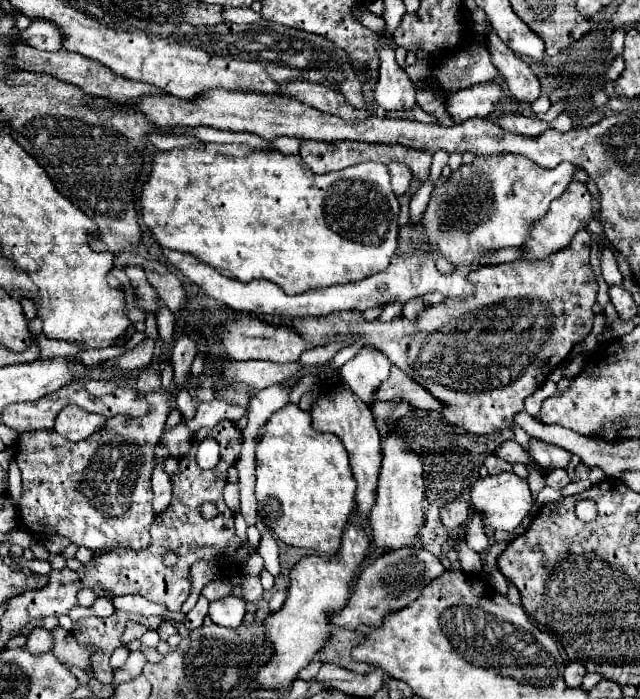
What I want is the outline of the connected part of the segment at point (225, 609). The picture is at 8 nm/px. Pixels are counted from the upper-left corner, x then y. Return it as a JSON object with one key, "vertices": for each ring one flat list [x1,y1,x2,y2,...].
{"vertices":[[228,596,228,598,212,602,208,616,212,618,214,624,238,628,244,620,244,612,246,612,246,602,236,596]]}

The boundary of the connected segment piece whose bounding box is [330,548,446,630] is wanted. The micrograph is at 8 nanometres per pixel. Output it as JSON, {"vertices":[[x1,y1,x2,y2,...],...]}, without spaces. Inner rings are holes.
{"vertices":[[400,548,388,554,382,554,360,572,356,588,348,600,348,606,338,614,334,614,330,622,338,628,350,628,350,630,360,628,360,624,380,626,382,616,386,612,408,606,412,600,420,596,422,586,430,584,434,578,438,578,444,572,446,568,440,564,440,560,424,548]]}

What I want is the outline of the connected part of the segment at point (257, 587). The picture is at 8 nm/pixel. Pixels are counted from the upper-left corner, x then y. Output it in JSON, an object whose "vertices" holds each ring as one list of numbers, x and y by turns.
{"vertices":[[246,576,242,582,242,598,250,604,256,604,256,602,262,602,262,596,264,596,264,588,260,584,260,578]]}

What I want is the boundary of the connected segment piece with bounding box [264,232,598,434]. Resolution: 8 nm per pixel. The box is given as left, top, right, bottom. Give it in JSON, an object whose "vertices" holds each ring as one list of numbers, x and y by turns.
{"vertices":[[578,232,572,240,570,246,566,246,564,250,548,256,548,258,542,258,542,260,514,260,514,262,506,262,506,264,492,264,492,266,482,266,474,272,468,274,468,280,476,284,476,292,468,298,446,298,442,304,436,304,436,306,430,306,426,308,420,316,418,316,418,322,416,324,410,324,406,318,394,318,392,322,388,324,380,324,380,322,364,322,360,318,360,312,340,312,340,314,330,314,330,316,320,316,320,318,276,318,276,316,264,316,264,320,268,322,286,322,286,324,292,324,296,330,300,330,300,336,304,336,306,340,314,342,316,346,324,346,324,344,330,344,334,340,348,340,348,334,354,336,354,340,364,340,364,344,368,346,376,346,378,350,382,350,388,360,398,366,402,372,406,372,412,380,416,380,420,386,424,386,428,392,432,392,434,398,442,400,446,406,448,406,448,412,444,412,444,418,456,426,462,426,464,430,472,432,472,434,490,434,494,430,502,430,502,428,508,428,512,424,512,416,516,412,522,412,524,410,524,400,528,396,532,396,544,382,546,378,550,376,548,372,552,372,556,366,560,366,566,356,570,354,572,346,578,342,578,340,584,340,590,332,592,332,592,322,594,322,594,312,592,312,592,306,596,304,596,294,598,294,598,282,594,278,594,272,590,268,590,262,588,262,588,254,590,254,590,236,588,232]]}

